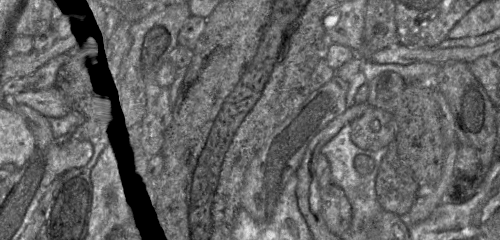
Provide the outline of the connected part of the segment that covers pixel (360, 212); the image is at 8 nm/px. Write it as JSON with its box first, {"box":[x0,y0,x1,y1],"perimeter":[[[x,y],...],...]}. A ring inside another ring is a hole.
{"box":[321,123,388,224],"perimeter":[[[351,123],[345,124],[340,131],[322,147],[321,153],[329,160],[332,177],[335,179],[332,182],[342,188],[348,197],[352,207],[353,224],[363,224],[372,222],[380,216],[383,211],[375,193],[375,172],[378,176],[379,168],[388,151],[388,146],[375,151],[363,150],[352,142],[351,130]],[[358,154],[367,154],[374,159],[374,168],[368,174],[360,174],[356,170],[354,159]]]}

